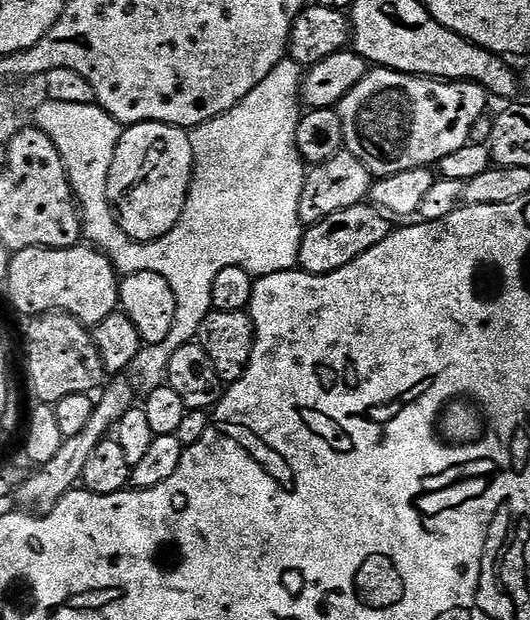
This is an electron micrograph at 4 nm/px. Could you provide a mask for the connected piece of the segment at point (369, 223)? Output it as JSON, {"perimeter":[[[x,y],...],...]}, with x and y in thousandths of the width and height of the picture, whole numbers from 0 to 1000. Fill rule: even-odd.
{"perimeter":[[[702,327],[664,331],[647,340],[632,340],[602,360],[581,365],[568,384],[562,429],[577,440],[623,440],[640,431],[655,431],[677,411],[700,405],[708,392],[723,392],[738,374],[736,352]]]}

